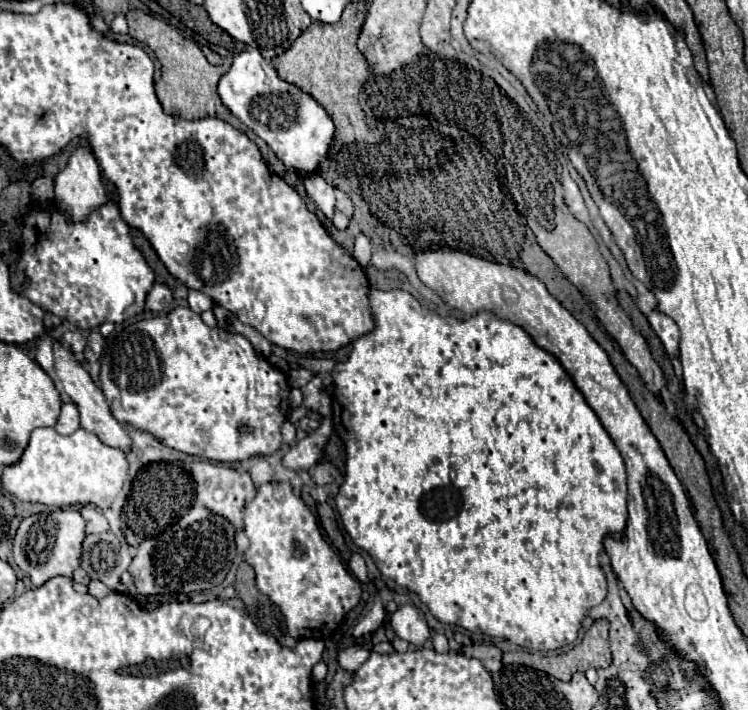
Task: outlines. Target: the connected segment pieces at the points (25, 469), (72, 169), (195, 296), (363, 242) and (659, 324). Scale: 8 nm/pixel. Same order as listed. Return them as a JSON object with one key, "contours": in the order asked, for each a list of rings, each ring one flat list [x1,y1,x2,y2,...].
{"contours":[[[35,428,31,432,29,444,19,458,17,464,3,466,1,470,1,484,7,492,17,496,23,502,41,502,51,508,67,508,73,504,95,504,101,510,109,508,109,504,119,496,123,490,123,482,127,480,127,458,125,452,119,448,105,446,95,434,79,428,71,436,61,436,53,428]],[[77,146,71,152,65,168,55,176,55,204,63,212,67,212,71,216,71,220,81,222,83,218,87,218,87,214,95,206,101,206,103,202,109,202,109,200,107,200,107,194,105,194,105,188,101,182,99,164,87,146]],[[189,290,189,298,187,300,189,300,191,310,195,310,197,314,201,314,205,310,211,310,211,306,213,306,213,300,207,294,199,292,199,290]],[[359,234,359,236,355,238,353,256,355,256,355,260,357,260,361,266,367,266,367,264,369,264,369,258,371,258,371,240,369,240,365,234]],[[653,310,647,320,649,320,651,328,655,330,655,334,659,336,659,340,663,342,665,352,671,358,679,356,679,328,677,328,677,324,669,316,665,316,665,314,657,312,657,310]]]}

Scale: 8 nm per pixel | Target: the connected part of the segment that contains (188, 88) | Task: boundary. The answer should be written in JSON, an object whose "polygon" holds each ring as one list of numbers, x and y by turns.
{"polygon":[[139,12,139,42,141,44,147,44,157,60,161,62,161,80,155,84,155,94,163,106,163,110,171,116,179,116,179,118,185,118,185,120,195,120,195,118,207,118,207,116,219,116,221,120,229,122,233,128,241,130,243,134,247,134,259,148,261,156,263,156,263,162,269,166,269,170,273,170,275,174,283,174,287,172,287,168,275,158,275,154,271,154,269,146,253,132,253,130,247,130,247,126,243,126,233,114,231,110,227,110,223,104,221,104,221,98,217,94,217,82,219,78,227,72,227,66,213,66,207,62,207,58,203,56,201,48,193,42,193,40,187,40,183,38,177,30,173,30,169,24,157,20,157,18,151,18,143,12]]}

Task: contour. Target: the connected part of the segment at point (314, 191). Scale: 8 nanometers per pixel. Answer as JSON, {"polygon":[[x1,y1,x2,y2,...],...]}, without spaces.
{"polygon":[[319,174,305,176,303,184,305,184,305,190,307,190,309,198,331,220,333,218,333,210,335,210,335,188,325,178,321,178]]}

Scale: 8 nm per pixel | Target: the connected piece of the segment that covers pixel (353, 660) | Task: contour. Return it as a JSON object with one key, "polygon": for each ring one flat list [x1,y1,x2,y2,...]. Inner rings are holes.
{"polygon":[[347,648,347,650,343,650,343,652,339,654,339,664,341,664,341,668,345,668,347,672,355,674,355,670,367,660,367,656,369,656,369,652,365,652,365,650]]}

